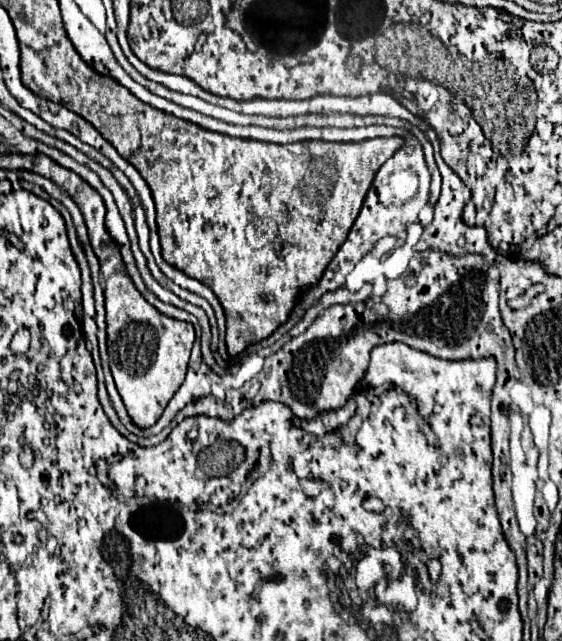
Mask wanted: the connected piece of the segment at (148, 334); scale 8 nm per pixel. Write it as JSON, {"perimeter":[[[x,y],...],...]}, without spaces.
{"perimeter":[[[37,154],[37,174],[61,186],[83,212],[93,252],[99,258],[101,272],[105,276],[105,312],[107,312],[105,322],[107,322],[107,350],[111,360],[111,372],[131,420],[139,428],[153,426],[185,380],[187,360],[195,340],[193,324],[173,320],[157,312],[157,308],[153,308],[139,294],[139,290],[135,288],[135,284],[131,282],[125,270],[125,264],[119,254],[119,246],[107,234],[103,198],[81,176],[59,166],[49,156],[43,154]]]}

